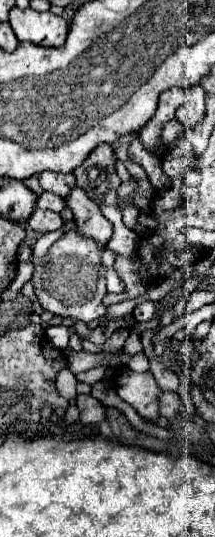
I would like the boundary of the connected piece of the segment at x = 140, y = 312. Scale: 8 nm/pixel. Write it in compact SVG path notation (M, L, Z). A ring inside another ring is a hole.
M145 301L140 303L135 307L132 314L137 322L154 319L156 317L156 302ZM150 308L152 310L149 310Z

